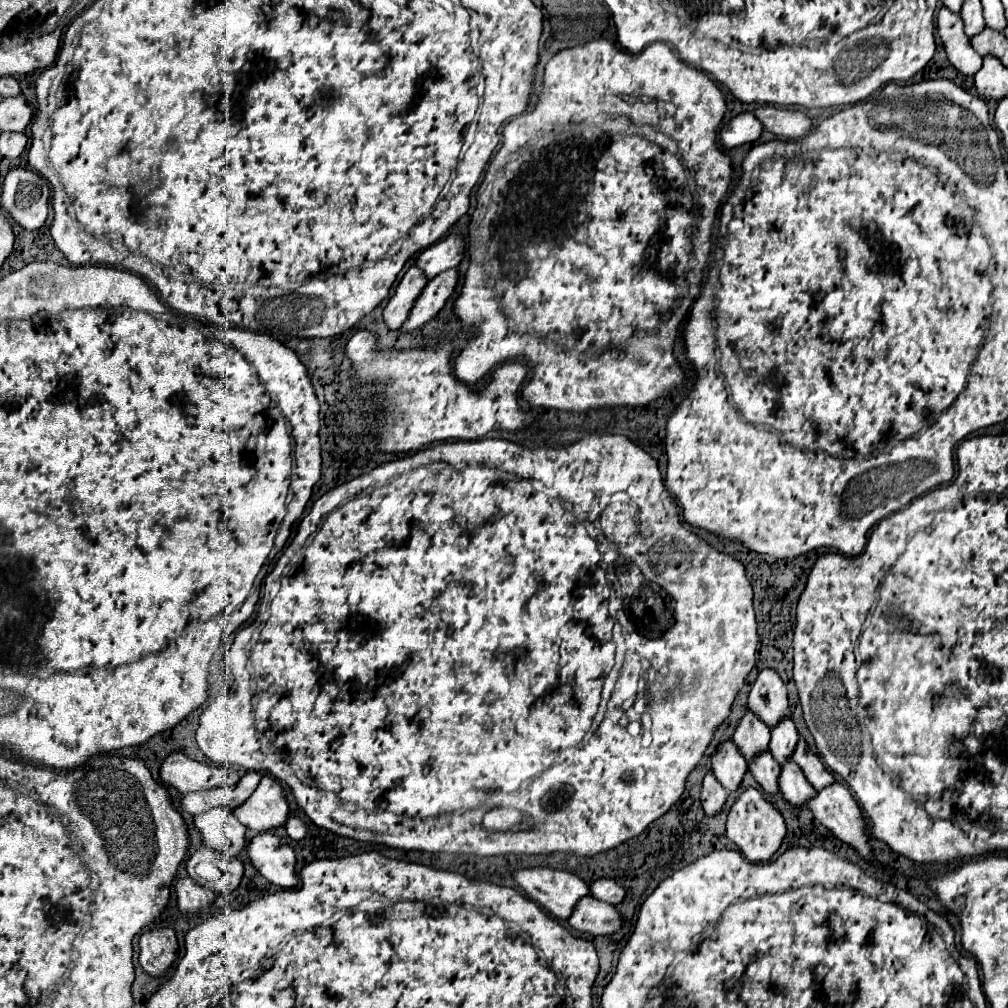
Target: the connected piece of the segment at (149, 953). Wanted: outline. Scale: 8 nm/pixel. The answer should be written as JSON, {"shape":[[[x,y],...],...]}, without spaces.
{"shape":[[[150,928],[140,936],[140,966],[152,976],[162,976],[176,960],[176,934],[172,928]]]}

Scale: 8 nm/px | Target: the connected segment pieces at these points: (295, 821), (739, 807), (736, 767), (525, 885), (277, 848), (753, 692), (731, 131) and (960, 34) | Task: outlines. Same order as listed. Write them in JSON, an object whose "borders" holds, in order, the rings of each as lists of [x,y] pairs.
{"borders":[[[[294,816],[286,820],[284,828],[286,828],[286,834],[288,834],[292,840],[302,840],[304,834],[306,834],[306,824],[304,824],[300,818],[294,818]]],[[[746,788],[742,794],[736,798],[728,812],[726,820],[726,836],[740,848],[740,852],[750,860],[750,862],[766,862],[772,858],[772,854],[780,848],[784,836],[786,836],[786,824],[782,812],[764,798],[764,794],[758,788]]],[[[724,740],[718,744],[712,756],[712,772],[718,782],[728,790],[734,792],[742,782],[744,772],[748,770],[744,756],[740,756],[740,748],[736,748],[734,740]]],[[[520,868],[512,874],[512,878],[530,896],[530,900],[538,902],[538,906],[560,920],[566,920],[576,902],[590,894],[584,880],[562,870]]],[[[260,832],[246,846],[252,866],[272,884],[292,888],[298,884],[294,866],[296,856],[290,844],[280,840],[274,832]]],[[[762,668],[748,694],[748,708],[756,712],[770,728],[782,718],[790,716],[786,686],[774,668]]],[[[744,112],[720,128],[720,142],[724,148],[736,148],[742,144],[756,142],[762,130],[764,126],[760,124],[760,120],[756,120],[752,112]]],[[[942,6],[936,16],[936,26],[952,66],[966,76],[974,76],[976,70],[982,68],[982,58],[976,56],[976,50],[972,48],[970,38],[964,32],[962,16],[948,12],[948,8]]]]}

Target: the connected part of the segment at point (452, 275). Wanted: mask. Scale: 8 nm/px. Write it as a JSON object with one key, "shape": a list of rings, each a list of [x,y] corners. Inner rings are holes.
{"shape":[[[446,270],[438,274],[434,280],[428,280],[422,288],[420,296],[416,298],[416,304],[412,306],[412,312],[408,314],[408,320],[402,324],[400,332],[414,332],[422,324],[426,324],[430,318],[438,314],[438,310],[444,306],[444,302],[452,296],[454,286],[458,280],[458,270]]]}

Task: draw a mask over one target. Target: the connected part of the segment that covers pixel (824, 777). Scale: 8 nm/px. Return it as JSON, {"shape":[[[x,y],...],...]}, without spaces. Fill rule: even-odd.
{"shape":[[[800,736],[800,740],[798,740],[798,744],[796,744],[796,752],[792,754],[792,758],[794,758],[794,762],[802,768],[804,776],[808,778],[808,782],[810,782],[816,790],[822,790],[824,786],[832,784],[834,776],[826,770],[822,758],[820,758],[816,752],[810,750],[810,746],[806,744],[806,740],[804,740],[802,736]]]}

